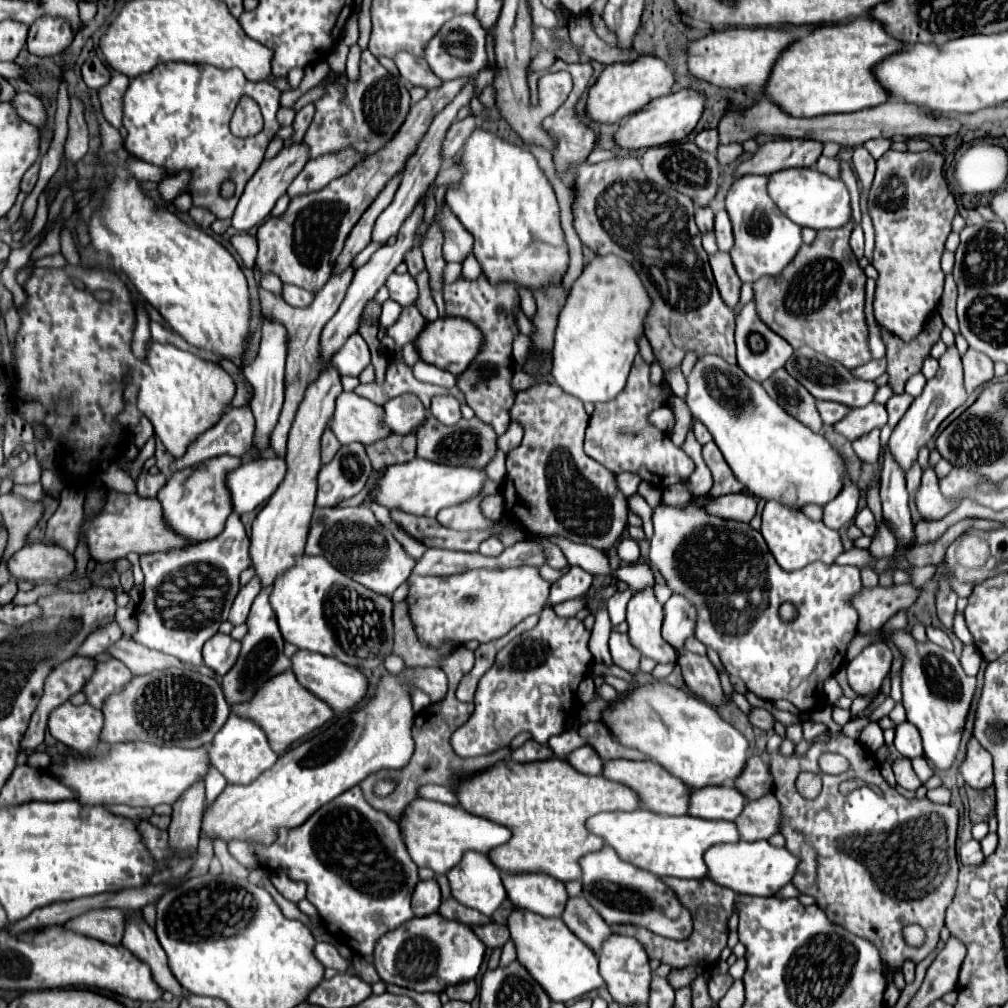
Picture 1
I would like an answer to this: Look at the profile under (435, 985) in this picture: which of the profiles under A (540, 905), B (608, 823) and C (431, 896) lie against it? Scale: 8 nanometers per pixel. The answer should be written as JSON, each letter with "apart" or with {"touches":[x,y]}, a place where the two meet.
{"A":"apart","B":"apart","C":{"touches":[426,915]}}

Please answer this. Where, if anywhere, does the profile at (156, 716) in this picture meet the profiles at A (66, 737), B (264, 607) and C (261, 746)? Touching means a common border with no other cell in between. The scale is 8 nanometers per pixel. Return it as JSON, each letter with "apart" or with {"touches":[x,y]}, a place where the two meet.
{"A":{"touches":[102,725]},"B":{"touches":[223,693]},"C":{"touches":[219,730]}}

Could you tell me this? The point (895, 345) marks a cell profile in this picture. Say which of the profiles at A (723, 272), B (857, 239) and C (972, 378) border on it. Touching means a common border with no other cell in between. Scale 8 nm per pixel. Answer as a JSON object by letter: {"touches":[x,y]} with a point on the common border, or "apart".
{"A":"apart","B":"apart","C":"apart"}

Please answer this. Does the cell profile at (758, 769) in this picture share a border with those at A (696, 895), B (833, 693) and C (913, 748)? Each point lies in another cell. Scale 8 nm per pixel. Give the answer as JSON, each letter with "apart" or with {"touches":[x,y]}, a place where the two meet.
{"A":"apart","B":"apart","C":"apart"}

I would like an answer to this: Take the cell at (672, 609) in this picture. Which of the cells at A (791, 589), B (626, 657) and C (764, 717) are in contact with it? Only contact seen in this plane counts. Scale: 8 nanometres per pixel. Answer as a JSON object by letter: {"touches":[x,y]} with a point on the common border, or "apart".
{"A":{"touches":[693,605]},"B":"apart","C":"apart"}

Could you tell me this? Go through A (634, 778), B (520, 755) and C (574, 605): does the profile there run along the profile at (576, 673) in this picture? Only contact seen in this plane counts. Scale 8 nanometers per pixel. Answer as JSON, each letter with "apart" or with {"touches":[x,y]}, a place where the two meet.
{"A":"apart","B":{"touches":[538,741]},"C":{"touches":[559,616]}}

